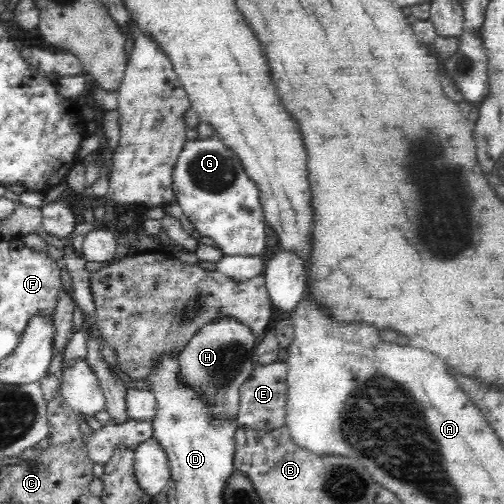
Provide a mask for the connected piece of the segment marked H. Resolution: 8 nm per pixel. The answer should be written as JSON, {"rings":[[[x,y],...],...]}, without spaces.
{"rings":[[[220,318],[199,328],[178,355],[178,363],[182,363],[186,380],[190,380],[190,384],[198,384],[202,392],[210,392],[210,396],[213,396],[213,404],[210,404],[213,420],[237,422],[240,387],[250,378],[256,365],[253,356],[254,338],[248,325],[233,318]]]}

